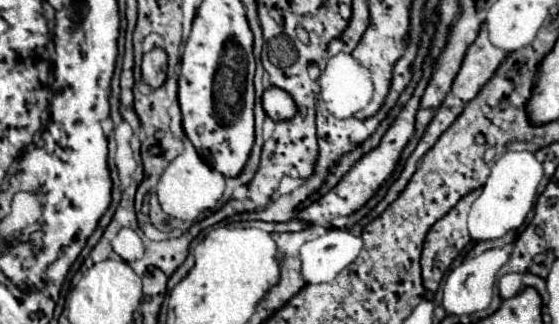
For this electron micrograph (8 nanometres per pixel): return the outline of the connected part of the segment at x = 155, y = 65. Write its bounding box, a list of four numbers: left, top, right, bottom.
[142,47,168,87]

